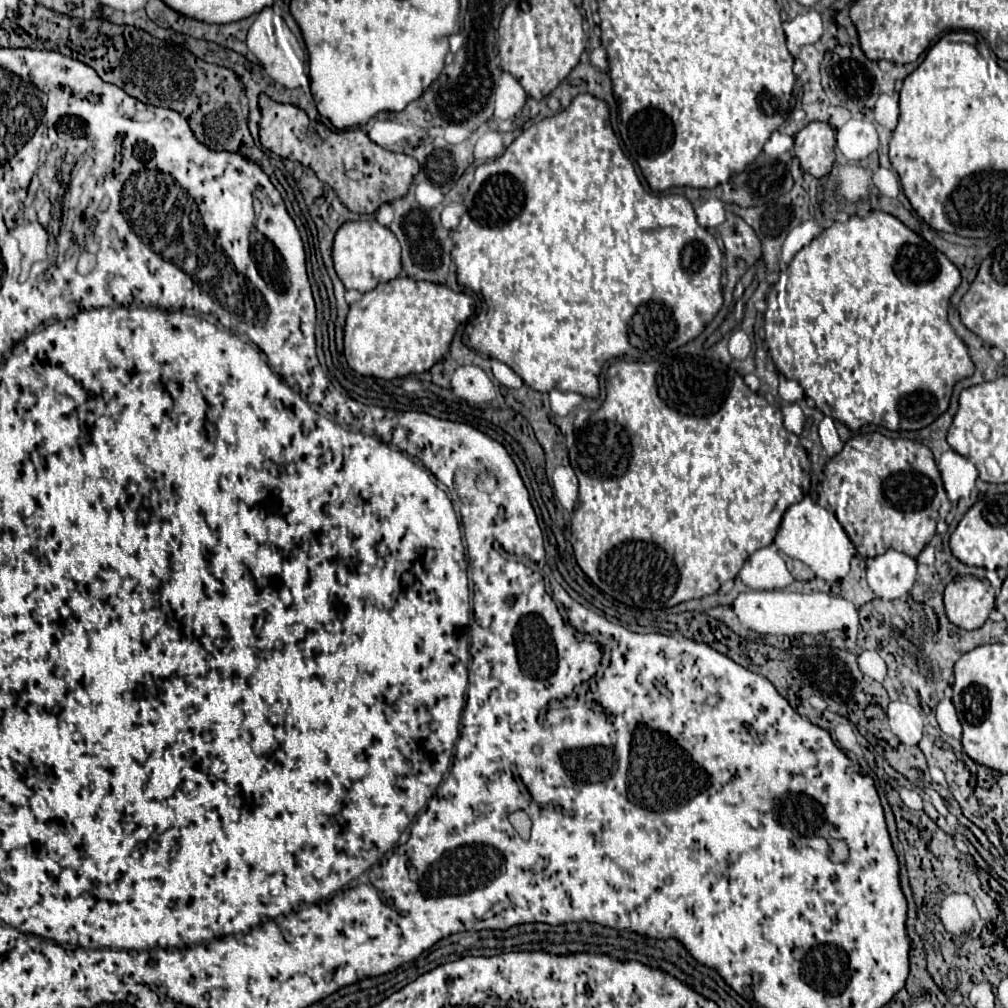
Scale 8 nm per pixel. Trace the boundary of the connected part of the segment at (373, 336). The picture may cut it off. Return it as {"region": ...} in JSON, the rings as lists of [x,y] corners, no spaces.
{"region":[[[411,278],[379,284],[349,308],[345,322],[347,364],[363,376],[385,380],[425,372],[443,358],[457,326],[467,322],[473,312],[475,302],[471,296],[453,292],[443,284],[415,282]]]}

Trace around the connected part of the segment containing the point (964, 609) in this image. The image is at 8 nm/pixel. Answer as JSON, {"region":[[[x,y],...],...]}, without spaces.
{"region":[[[971,574],[957,576],[945,588],[947,618],[965,630],[977,630],[995,608],[995,590],[987,578]]]}

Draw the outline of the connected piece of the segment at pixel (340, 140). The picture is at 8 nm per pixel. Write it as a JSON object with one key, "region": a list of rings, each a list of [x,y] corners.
{"region":[[[267,94],[259,96],[259,108],[263,116],[259,124],[261,144],[281,158],[291,158],[309,166],[321,182],[335,190],[339,200],[351,212],[373,214],[383,202],[393,202],[405,196],[417,176],[419,164],[415,158],[377,146],[361,128],[331,132],[321,122],[311,120],[301,108],[279,104]]]}

